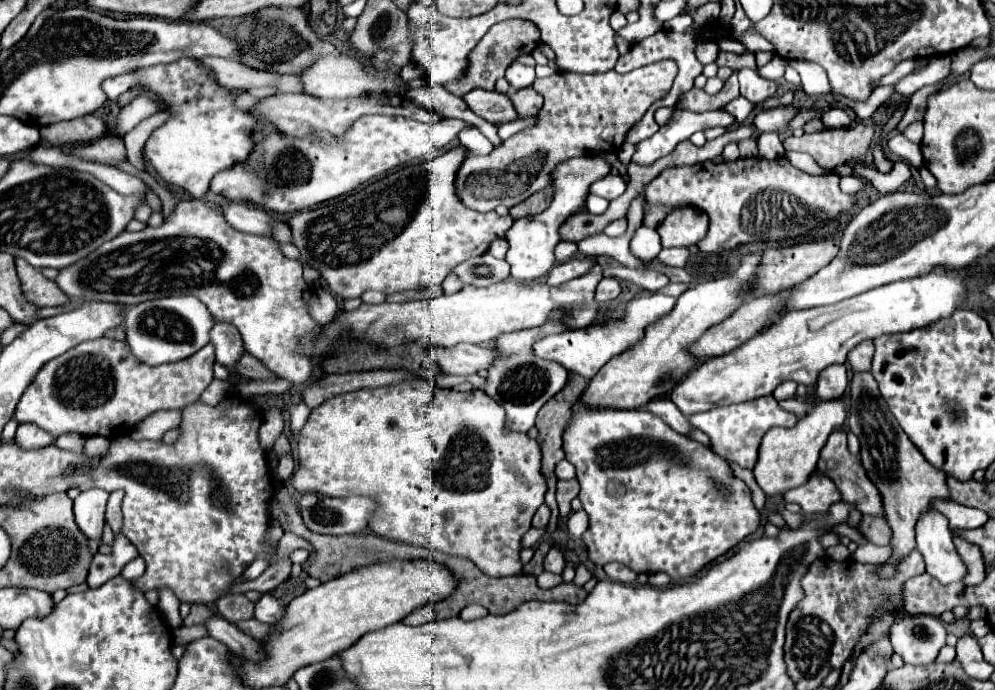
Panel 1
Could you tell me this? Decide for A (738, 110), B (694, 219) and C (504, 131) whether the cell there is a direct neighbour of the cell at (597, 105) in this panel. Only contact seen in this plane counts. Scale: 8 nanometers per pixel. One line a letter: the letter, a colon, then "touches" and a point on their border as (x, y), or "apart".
A: apart
B: apart
C: touches (515, 132)

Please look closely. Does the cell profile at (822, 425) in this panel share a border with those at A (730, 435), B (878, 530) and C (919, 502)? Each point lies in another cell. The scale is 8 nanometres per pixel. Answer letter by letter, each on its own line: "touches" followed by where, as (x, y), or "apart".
A: touches (764, 435)
B: apart
C: touches (846, 408)

